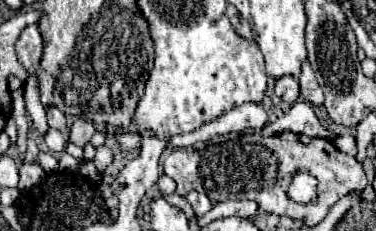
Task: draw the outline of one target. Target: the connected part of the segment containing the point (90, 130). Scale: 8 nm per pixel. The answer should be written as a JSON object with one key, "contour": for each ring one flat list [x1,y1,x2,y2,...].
{"contour":[[76,118,76,122,70,128,70,142,74,142,74,144,78,144,78,146,84,148,84,144,90,142,90,138,94,136,94,132,96,132,96,128,94,128,94,124,90,120]]}

